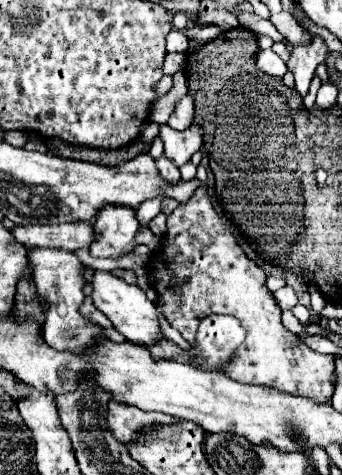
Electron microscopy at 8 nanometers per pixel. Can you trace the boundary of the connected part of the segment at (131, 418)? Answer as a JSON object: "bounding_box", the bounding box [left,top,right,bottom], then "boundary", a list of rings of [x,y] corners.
{"bounding_box":[108,400,175,444],"boundary":[[[110,400],[108,406],[108,428],[114,434],[114,438],[122,444],[128,444],[132,440],[132,434],[140,430],[146,424],[172,424],[175,417],[161,412],[144,412],[134,406],[124,406],[114,400]]]}

